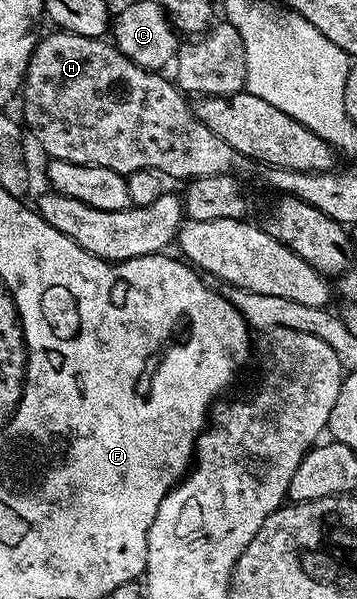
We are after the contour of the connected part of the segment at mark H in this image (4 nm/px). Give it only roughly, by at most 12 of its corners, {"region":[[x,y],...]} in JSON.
{"region":[[40,36],[22,124],[48,158],[164,178],[256,162],[110,40]]}

